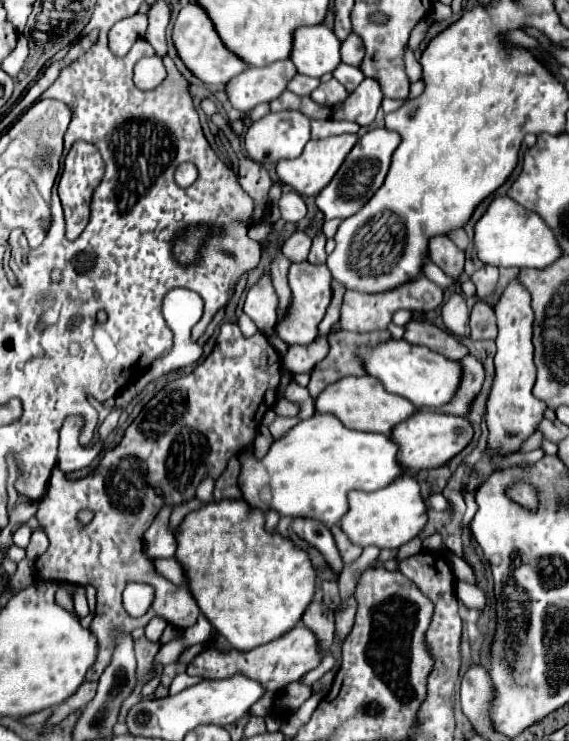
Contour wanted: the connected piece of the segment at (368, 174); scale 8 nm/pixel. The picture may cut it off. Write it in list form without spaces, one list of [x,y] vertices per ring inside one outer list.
[[[372,129],[364,137],[358,139],[358,145],[354,145],[350,155],[346,157],[342,169],[338,169],[338,175],[334,177],[334,181],[330,181],[330,185],[322,189],[322,193],[316,197],[316,205],[324,213],[324,221],[346,219],[354,215],[358,209],[362,209],[362,205],[366,205],[366,201],[384,183],[384,177],[390,169],[392,155],[398,149],[400,141],[402,137],[388,129]]]

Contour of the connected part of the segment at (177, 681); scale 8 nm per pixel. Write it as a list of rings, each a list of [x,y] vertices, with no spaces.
[[[180,673],[180,675],[174,677],[174,681],[172,681],[172,685],[170,685],[170,693],[176,695],[176,693],[180,693],[182,689],[192,687],[194,683],[200,683],[200,681],[202,681],[202,677],[192,677],[192,675],[188,675],[188,673]]]

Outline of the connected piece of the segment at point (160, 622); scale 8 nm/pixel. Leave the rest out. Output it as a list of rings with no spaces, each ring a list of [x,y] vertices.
[[[160,617],[152,619],[152,621],[146,625],[146,639],[152,641],[152,643],[158,643],[160,637],[162,637],[162,633],[164,633],[164,627],[166,627],[166,621],[164,621],[164,619],[160,619]]]

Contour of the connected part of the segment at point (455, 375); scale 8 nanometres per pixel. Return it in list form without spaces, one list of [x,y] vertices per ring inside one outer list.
[[[392,339],[388,343],[382,343],[374,349],[360,349],[358,353],[364,361],[364,367],[368,375],[378,377],[382,385],[400,397],[406,397],[412,401],[418,409],[442,409],[448,405],[462,381],[462,363],[442,357],[440,353],[434,353],[428,347],[422,345],[410,345],[404,339]]]

